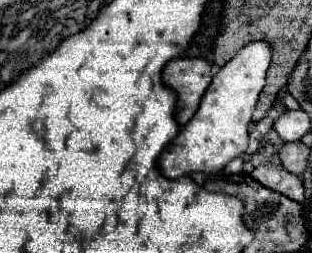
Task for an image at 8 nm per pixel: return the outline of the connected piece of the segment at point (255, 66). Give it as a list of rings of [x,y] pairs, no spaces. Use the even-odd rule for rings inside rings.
[[[263,41],[243,47],[227,65],[223,65],[213,77],[211,85],[201,97],[199,109],[179,135],[161,151],[157,165],[163,177],[179,179],[191,173],[219,173],[231,159],[239,157],[247,149],[247,127],[251,113],[265,85],[265,73],[271,63],[271,47]]]

